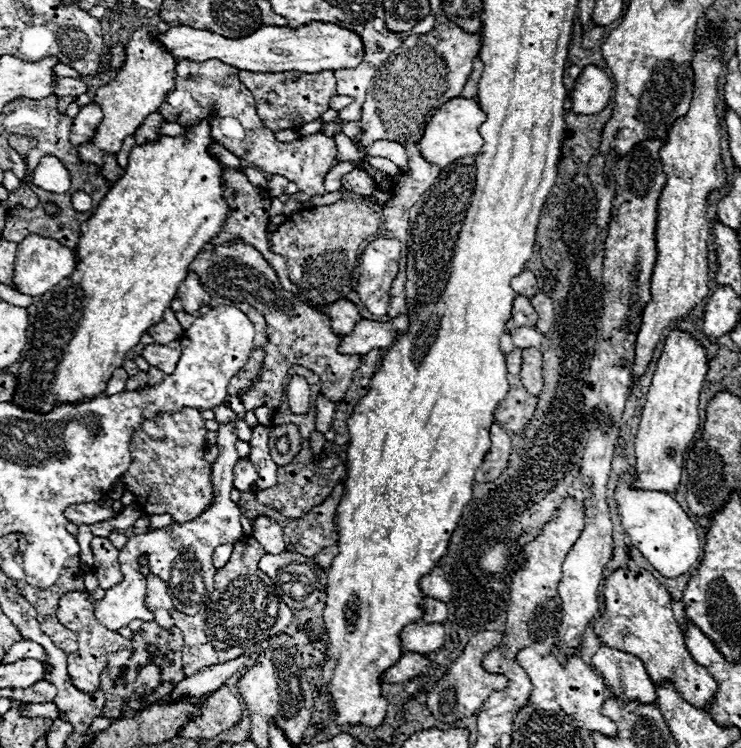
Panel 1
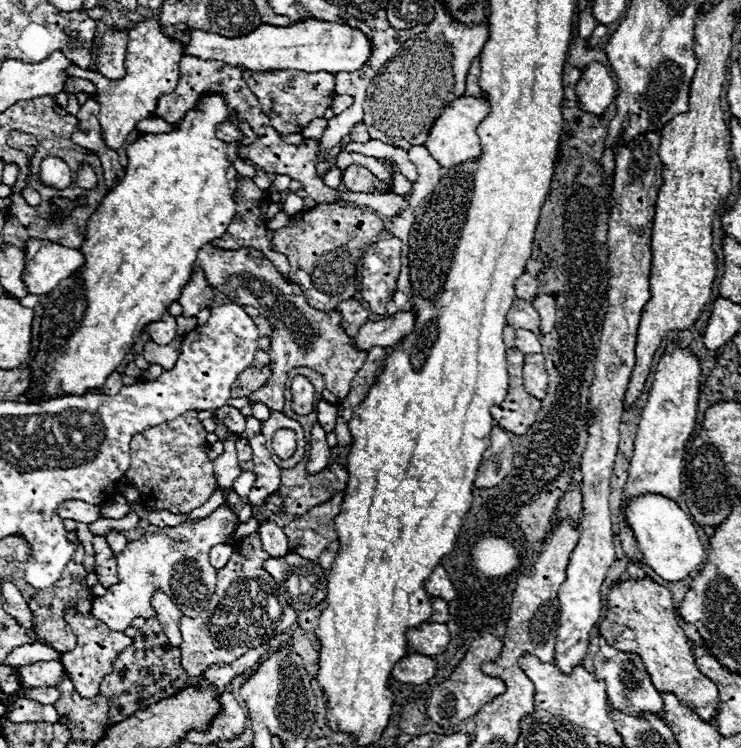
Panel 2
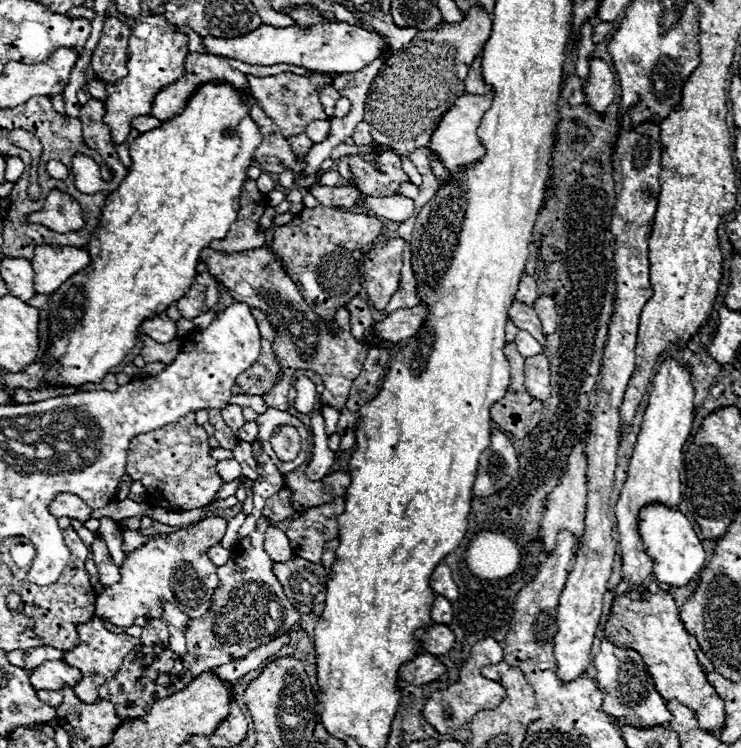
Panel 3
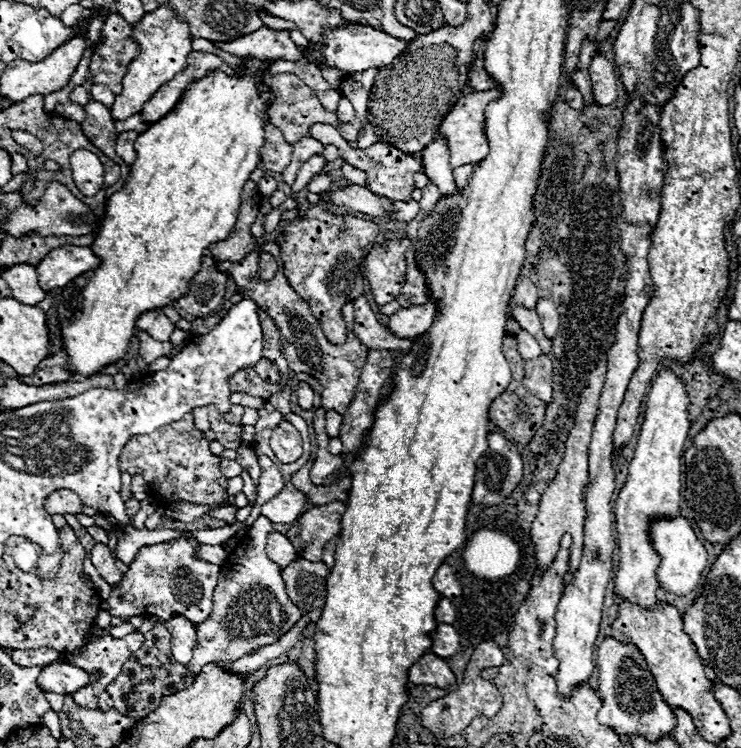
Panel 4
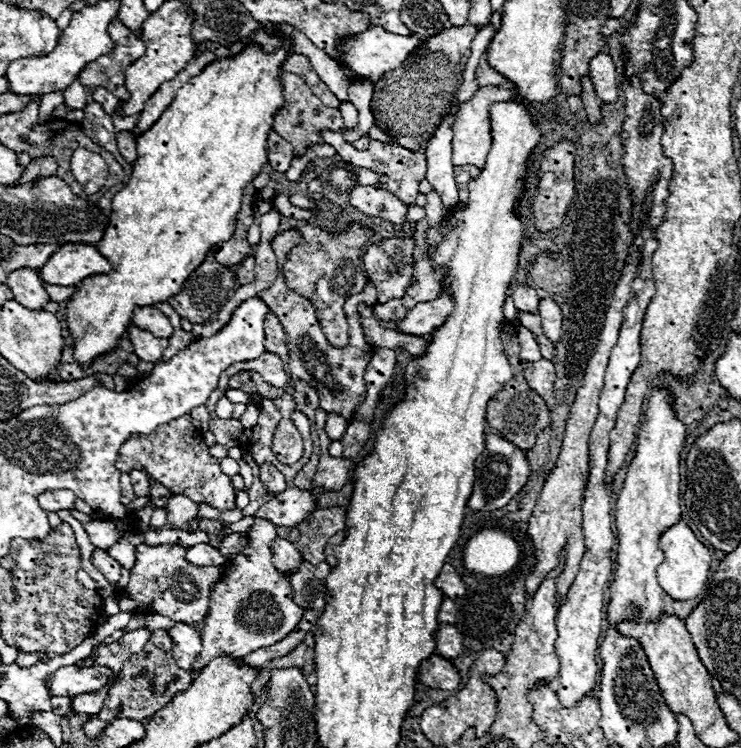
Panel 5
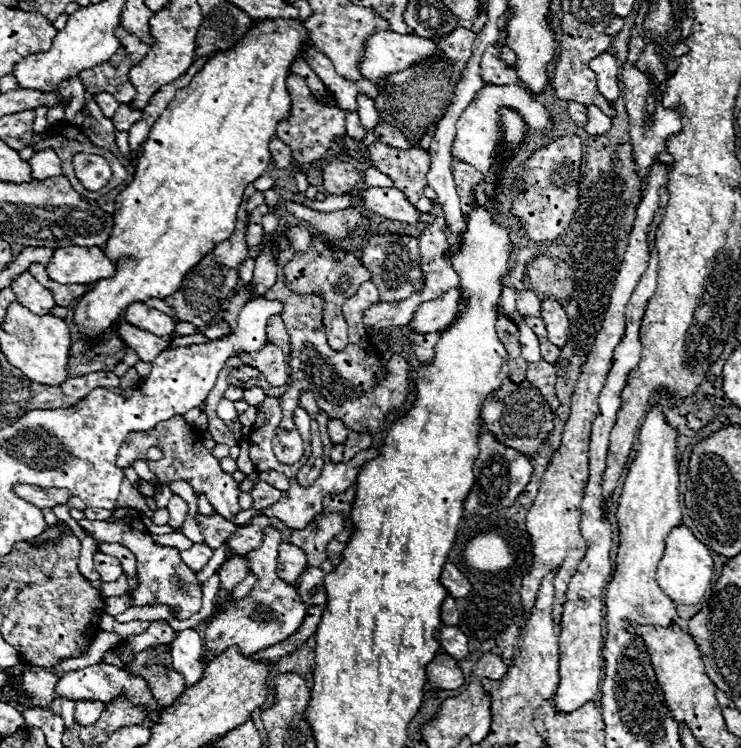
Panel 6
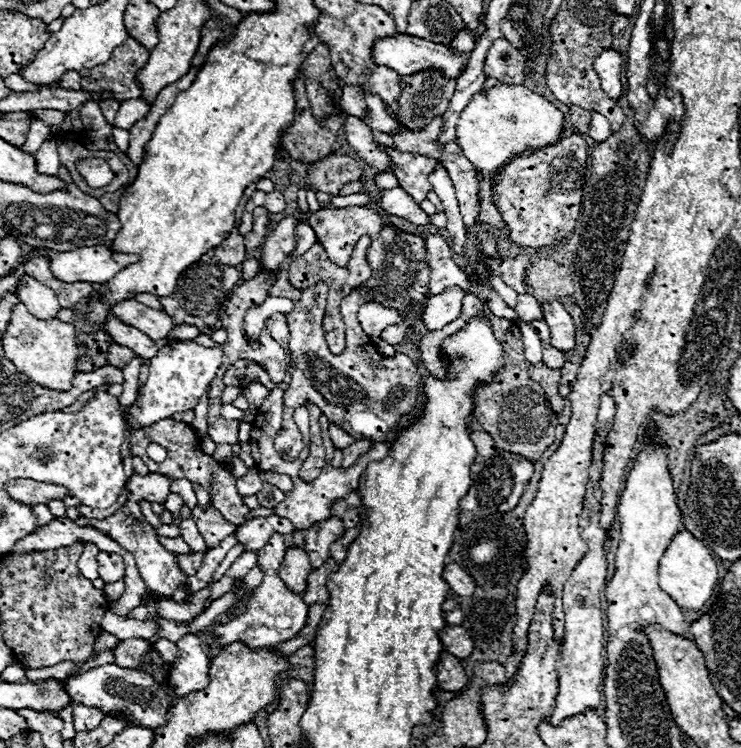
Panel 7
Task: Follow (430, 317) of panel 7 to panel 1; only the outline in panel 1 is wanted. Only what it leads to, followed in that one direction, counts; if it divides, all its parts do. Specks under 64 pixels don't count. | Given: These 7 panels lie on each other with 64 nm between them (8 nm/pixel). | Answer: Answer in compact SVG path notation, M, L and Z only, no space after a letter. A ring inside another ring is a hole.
M406 314L396 316L388 322L374 322L374 320L360 320L354 326L352 334L342 336L340 352L342 354L366 354L372 348L388 348L394 344L400 332L410 328L410 320Z

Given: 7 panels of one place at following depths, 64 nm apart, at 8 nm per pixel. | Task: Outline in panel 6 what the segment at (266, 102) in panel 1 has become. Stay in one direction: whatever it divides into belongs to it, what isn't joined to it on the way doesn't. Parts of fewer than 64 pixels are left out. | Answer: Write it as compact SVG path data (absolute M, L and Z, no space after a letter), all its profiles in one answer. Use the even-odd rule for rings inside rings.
M290 74L286 78L286 88L290 92L290 100L292 100L292 110L290 116L286 120L282 120L276 128L276 136L290 146L292 150L292 158L296 162L314 162L320 160L332 146L336 136L342 136L344 130L344 110L336 108L336 106L324 106L322 102L318 102L312 94L310 88L306 86L306 80L302 76Z

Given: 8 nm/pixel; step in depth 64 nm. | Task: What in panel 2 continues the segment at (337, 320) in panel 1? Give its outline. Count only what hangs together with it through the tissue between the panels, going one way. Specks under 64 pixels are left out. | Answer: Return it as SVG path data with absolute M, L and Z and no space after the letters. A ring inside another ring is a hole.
M346 300L342 304L338 304L336 308L338 312L342 312L342 320L344 320L344 330L350 334L350 336L356 336L360 326L366 324L370 318L368 318L368 310L358 302L358 300Z

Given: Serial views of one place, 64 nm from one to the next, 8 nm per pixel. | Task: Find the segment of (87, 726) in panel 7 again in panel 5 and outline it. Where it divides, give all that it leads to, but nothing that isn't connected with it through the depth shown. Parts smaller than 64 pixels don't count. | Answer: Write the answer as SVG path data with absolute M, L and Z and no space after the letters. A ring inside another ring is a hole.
M106 688L100 690L100 692L90 692L90 694L80 694L76 698L72 698L72 706L76 712L84 712L88 714L90 718L98 716L102 704L104 704L104 696L106 696Z

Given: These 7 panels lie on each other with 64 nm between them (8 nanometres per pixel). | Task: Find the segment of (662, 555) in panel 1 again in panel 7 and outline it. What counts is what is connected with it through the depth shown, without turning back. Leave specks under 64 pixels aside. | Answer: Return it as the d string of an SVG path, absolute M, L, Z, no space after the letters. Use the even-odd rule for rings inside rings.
M678 532L660 560L658 584L676 600L676 604L680 604L680 608L702 610L702 606L712 598L718 586L718 568L710 550L690 532Z

